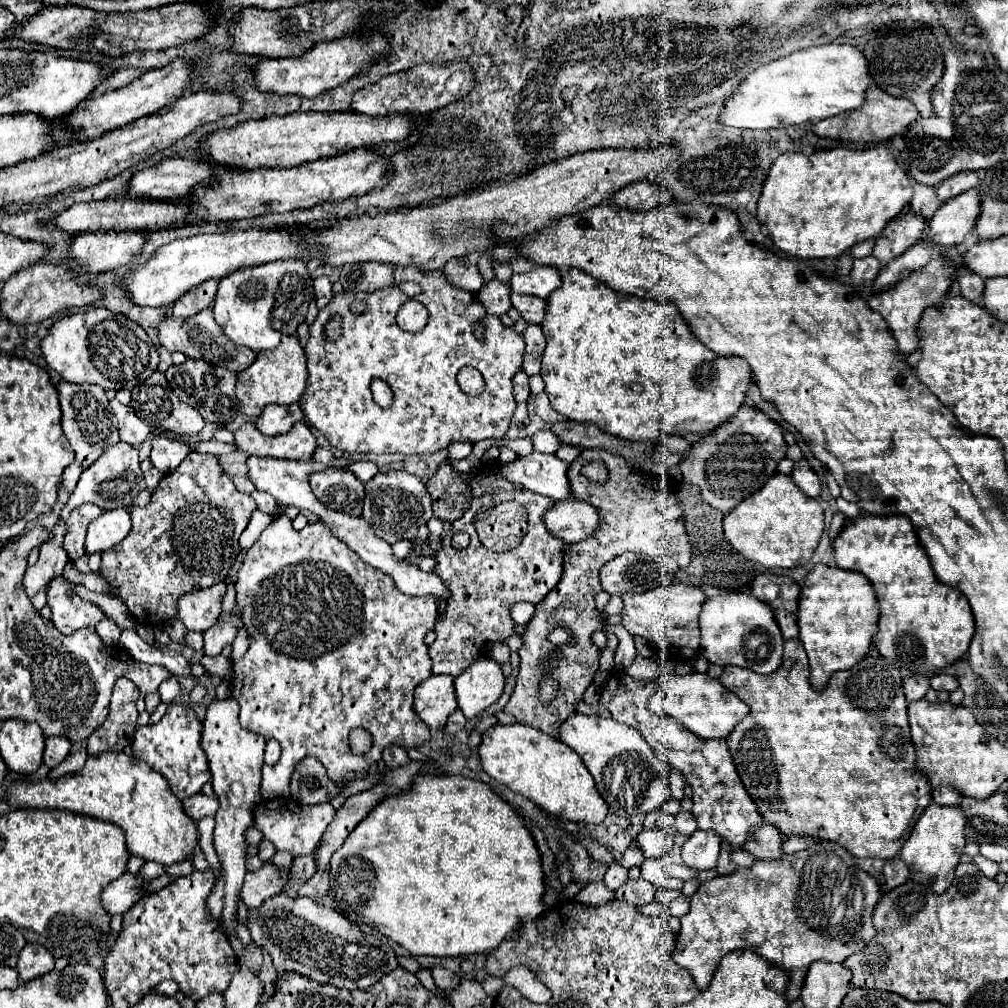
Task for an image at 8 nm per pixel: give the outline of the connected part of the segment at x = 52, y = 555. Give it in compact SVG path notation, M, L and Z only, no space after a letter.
M57 522L53 528L53 540L45 542L41 546L41 554L35 566L29 566L23 576L23 590L29 598L33 598L39 590L47 588L53 578L59 578L63 574L63 566L69 560L63 550L63 534L67 526L63 522Z

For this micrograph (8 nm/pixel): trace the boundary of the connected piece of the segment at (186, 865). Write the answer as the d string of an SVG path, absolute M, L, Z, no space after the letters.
M187 858L187 860L183 860L183 862L171 864L171 866L167 868L167 874L173 876L173 878L179 878L179 876L187 876L187 874L191 874L193 870L195 870L195 868L193 868L193 862Z

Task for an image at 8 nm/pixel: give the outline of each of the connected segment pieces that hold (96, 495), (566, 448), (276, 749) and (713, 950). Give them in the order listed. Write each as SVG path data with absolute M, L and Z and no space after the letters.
M117 442L115 446L109 446L101 458L91 464L83 474L81 474L81 480L73 492L73 496L69 498L67 506L61 510L61 516L59 520L67 520L69 512L75 508L75 506L81 506L85 502L93 502L97 506L103 506L103 510L115 510L115 508L125 508L133 502L133 498L145 490L145 478L143 478L143 472L139 468L139 456L137 456L137 450L125 442Z
M563 444L557 452L555 452L555 456L559 456L563 462L571 462L571 460L575 460L577 456L581 454L581 450L579 448L575 448L575 446L569 446L569 444Z
M269 740L269 742L267 742L267 748L265 748L265 762L267 762L267 764L275 764L275 762L279 760L279 754L281 754L279 742Z
M813 842L807 850L801 850L793 856L783 856L781 860L775 860L775 862L767 862L767 860L757 860L751 868L737 868L733 874L719 874L715 876L713 880L707 880L707 882L701 882L701 886L697 888L697 892L691 896L691 910L681 918L681 930L679 930L679 940L677 940L677 948L673 951L673 960L683 968L690 970L692 965L698 965L698 958L713 958L713 970L717 968L719 960L733 952L733 950L753 950L757 952L759 956L771 960L771 964L777 964L779 968L787 970L789 972L789 990L787 990L787 1000L789 1002L795 1002L799 996L801 996L801 988L803 988L803 982L805 982L805 974L809 970L809 964L815 962L815 960L831 960L831 962L843 962L847 960L851 954L859 952L867 942L873 940L875 936L875 926L871 922L871 916L873 916L873 910L877 906L881 898L881 892L879 892L879 884L873 876L869 876L865 870L859 868L859 864L855 862L855 858L839 844L833 844L833 842Z

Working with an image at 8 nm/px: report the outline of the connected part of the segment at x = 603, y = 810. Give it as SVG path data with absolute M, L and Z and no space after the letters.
M511 724L493 726L483 734L479 746L483 770L513 792L541 806L545 812L571 822L601 824L607 816L607 804L599 796L593 776L583 766L581 758L561 740L551 738L531 726Z

